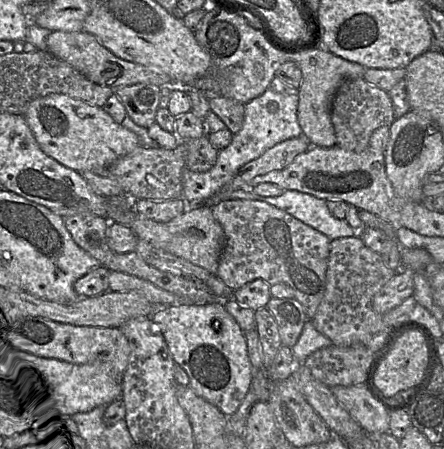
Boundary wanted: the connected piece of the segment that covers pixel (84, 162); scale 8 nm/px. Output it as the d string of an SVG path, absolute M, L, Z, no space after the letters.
M61 93L33 100L24 118L41 150L60 164L79 173L107 168L140 146L138 136L115 122L103 108Z

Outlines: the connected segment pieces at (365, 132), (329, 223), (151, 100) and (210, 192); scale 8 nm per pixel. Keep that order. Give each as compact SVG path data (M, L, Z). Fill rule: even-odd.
M349 78L337 89L331 109L331 121L336 135L336 145L362 152L369 148L372 133L379 127L391 126L395 121L394 108L388 92L369 84L364 78Z
M250 188L236 190L224 199L247 199L266 202L304 224L326 235L331 241L342 237L358 235L359 230L352 228L345 219L336 218L327 207L327 200L317 198L296 190L285 190L279 196L260 196Z
M137 83L114 90L131 120L146 129L156 122L155 115L159 108L159 92L159 86L148 83Z
M270 87L261 95L246 103L241 129L233 134L227 147L218 151L214 166L206 172L184 169L182 198L186 201L188 207L210 202L242 166L258 158L276 144L299 137L302 134L302 129L297 120L297 108L298 95L280 94Z

